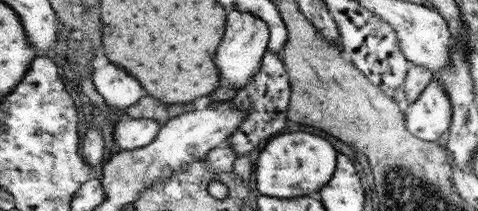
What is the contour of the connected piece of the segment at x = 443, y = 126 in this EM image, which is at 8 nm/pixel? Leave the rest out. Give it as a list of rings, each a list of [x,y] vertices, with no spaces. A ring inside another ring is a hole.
[[[437,76],[432,80],[421,92],[420,98],[413,105],[403,108],[403,112],[409,131],[417,138],[429,142],[442,142],[451,128],[454,110],[445,86],[441,85],[441,81],[438,80]]]

